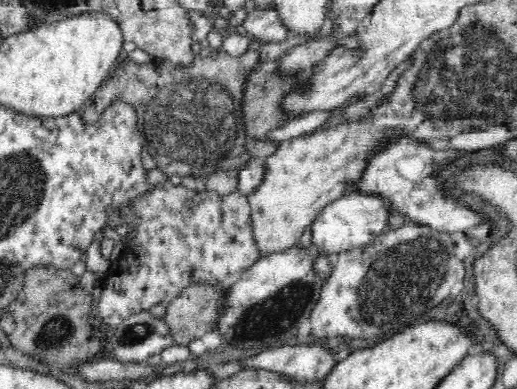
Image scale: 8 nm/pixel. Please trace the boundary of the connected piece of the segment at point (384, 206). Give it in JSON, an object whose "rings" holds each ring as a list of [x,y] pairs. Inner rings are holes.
{"rings":[[[354,189],[337,200],[331,201],[311,223],[313,239],[324,252],[337,255],[340,252],[369,245],[378,236],[382,236],[390,225],[392,204],[378,193],[364,193]]]}

